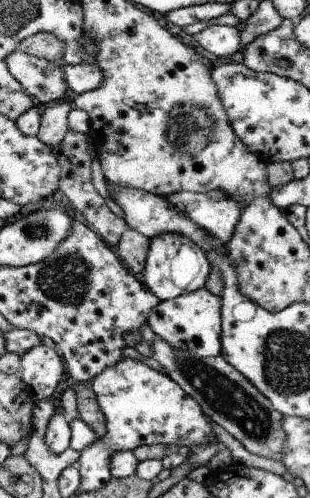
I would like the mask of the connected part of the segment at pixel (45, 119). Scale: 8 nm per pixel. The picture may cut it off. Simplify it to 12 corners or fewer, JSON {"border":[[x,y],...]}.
{"border":[[69,94],[41,113],[37,137],[52,151],[69,129]]}

